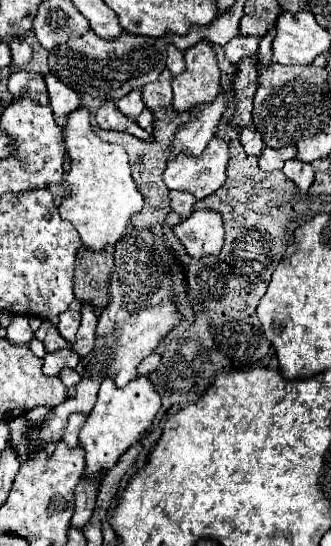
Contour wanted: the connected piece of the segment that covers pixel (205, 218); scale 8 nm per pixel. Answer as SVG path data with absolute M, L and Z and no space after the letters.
M213 209L195 211L173 231L191 257L213 255L223 247L223 217Z

